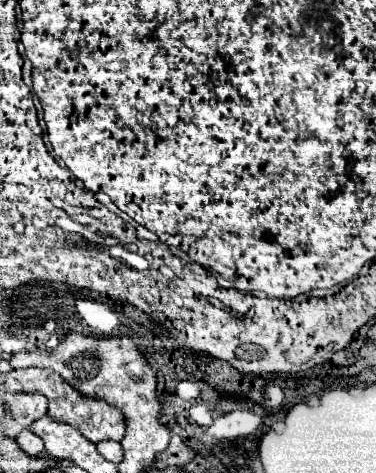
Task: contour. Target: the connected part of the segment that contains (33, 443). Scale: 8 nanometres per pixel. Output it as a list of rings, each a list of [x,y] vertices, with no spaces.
[[[24,429],[24,433],[20,433],[16,437],[16,443],[20,443],[20,449],[24,449],[24,453],[28,453],[32,457],[42,455],[42,451],[44,451],[42,439],[38,435],[34,435],[30,429]]]

